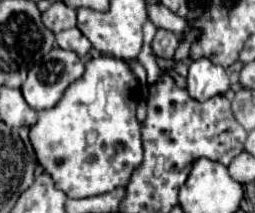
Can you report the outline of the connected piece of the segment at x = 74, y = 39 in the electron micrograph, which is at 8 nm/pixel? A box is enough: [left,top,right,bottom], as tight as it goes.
[56,28,90,56]

